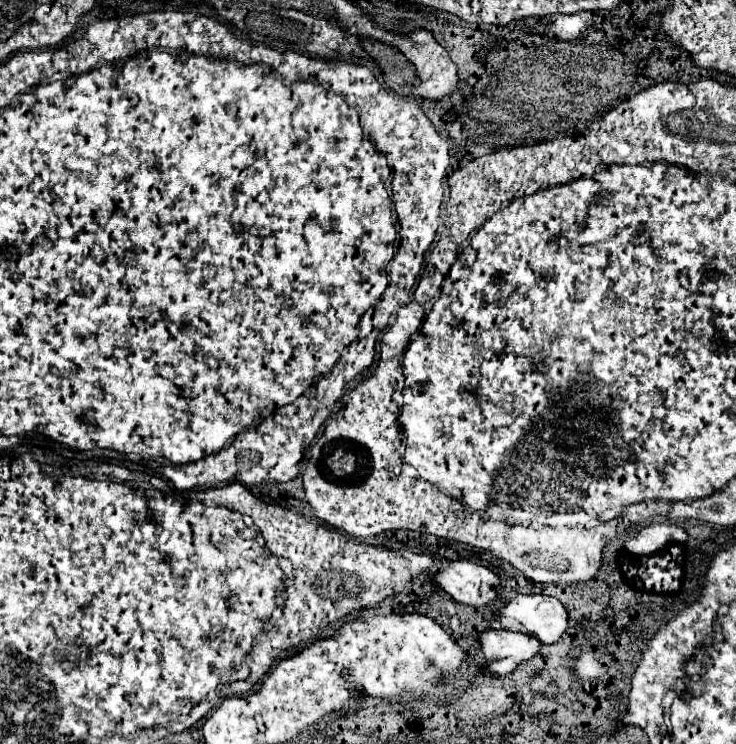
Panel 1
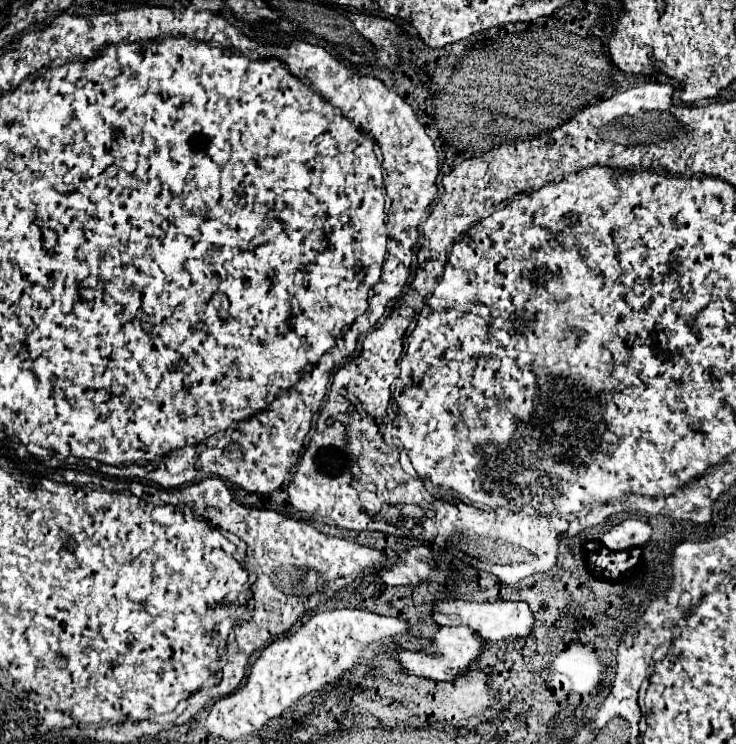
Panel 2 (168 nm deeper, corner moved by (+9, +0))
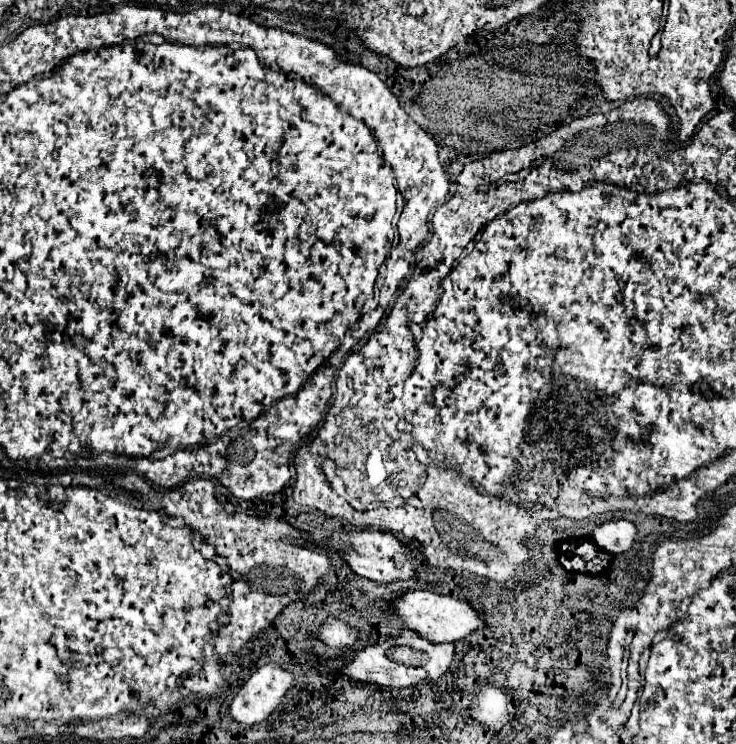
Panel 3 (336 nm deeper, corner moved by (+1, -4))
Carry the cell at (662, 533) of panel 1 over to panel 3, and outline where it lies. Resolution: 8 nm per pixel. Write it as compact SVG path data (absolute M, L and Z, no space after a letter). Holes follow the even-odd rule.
M608 521L594 529L592 539L604 551L618 555L618 553L628 551L634 545L636 533L638 529L632 521Z

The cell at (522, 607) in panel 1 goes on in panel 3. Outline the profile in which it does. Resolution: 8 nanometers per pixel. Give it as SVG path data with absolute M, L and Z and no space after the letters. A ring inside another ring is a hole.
M408 591L404 597L396 599L392 609L408 625L408 629L418 631L420 635L424 635L426 639L432 639L436 643L460 641L460 639L466 639L470 633L488 627L486 621L482 619L482 615L478 615L478 611L474 607L470 607L468 603L454 599L454 597L438 595L432 591Z

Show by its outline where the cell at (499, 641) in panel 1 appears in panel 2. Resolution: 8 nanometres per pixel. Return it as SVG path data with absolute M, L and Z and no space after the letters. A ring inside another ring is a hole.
M440 627L432 637L430 645L422 651L408 651L408 649L398 649L396 659L400 663L402 673L406 675L416 675L416 677L426 677L434 681L452 681L456 675L460 675L464 669L468 669L478 655L484 651L482 639L472 633L468 627Z

